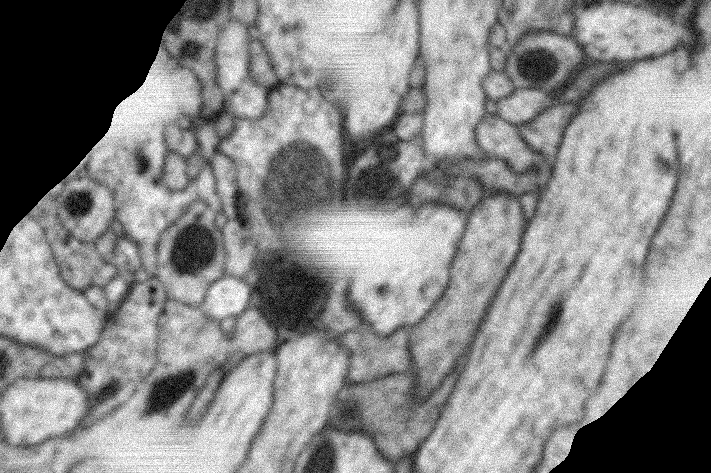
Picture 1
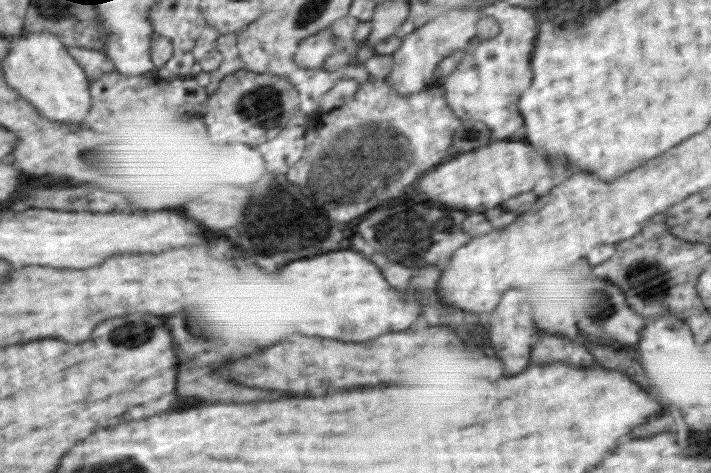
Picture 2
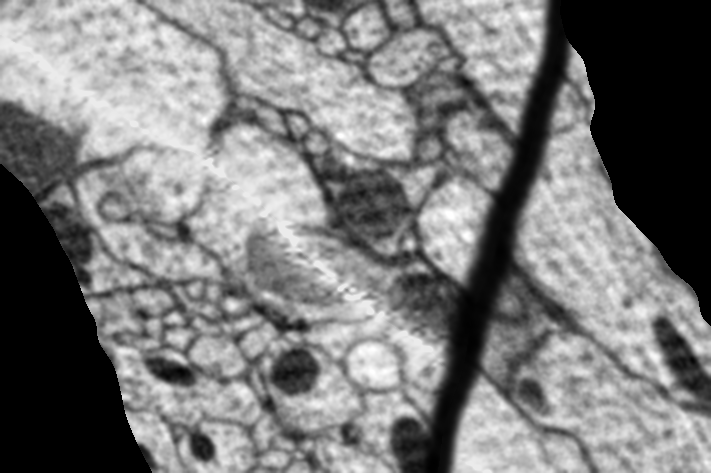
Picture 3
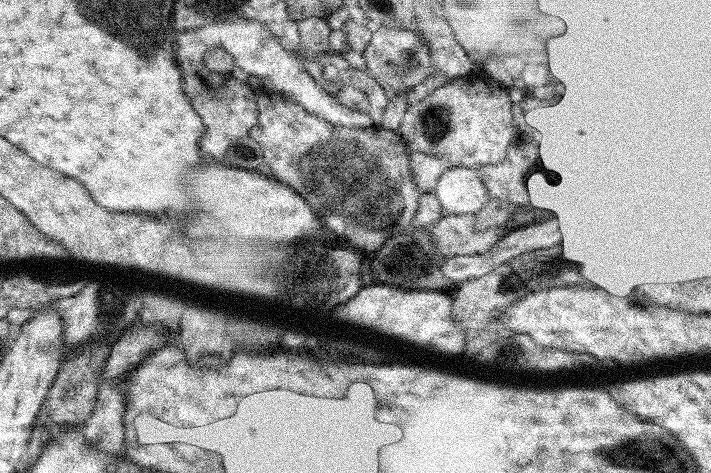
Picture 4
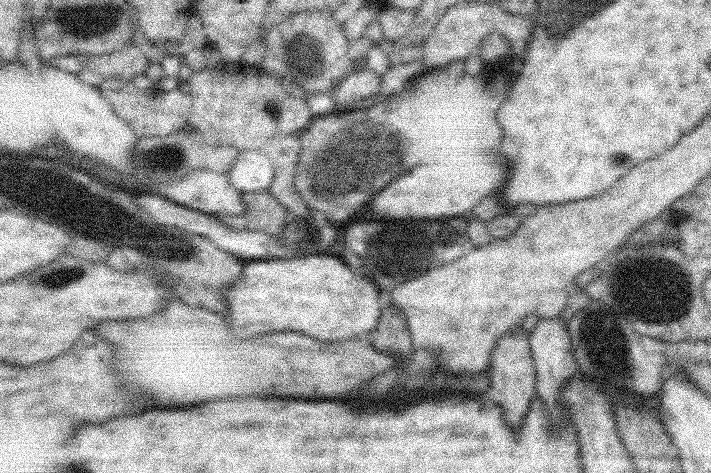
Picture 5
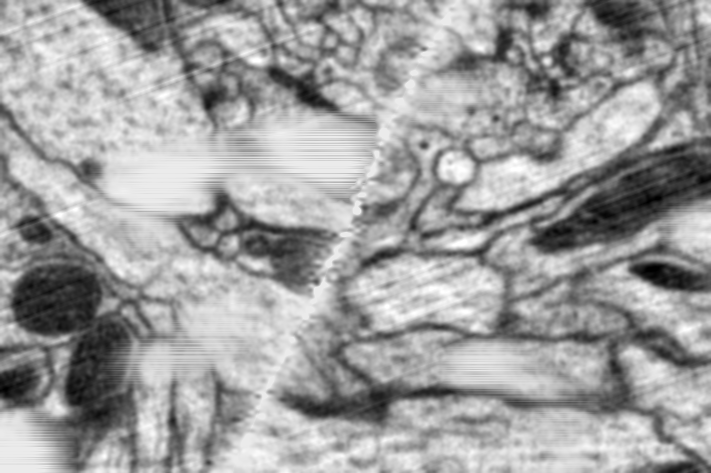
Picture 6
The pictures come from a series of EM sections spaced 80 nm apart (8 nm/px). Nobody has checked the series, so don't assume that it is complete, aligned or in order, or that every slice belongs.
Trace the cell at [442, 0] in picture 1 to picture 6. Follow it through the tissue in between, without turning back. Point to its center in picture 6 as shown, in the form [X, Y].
[253, 327]

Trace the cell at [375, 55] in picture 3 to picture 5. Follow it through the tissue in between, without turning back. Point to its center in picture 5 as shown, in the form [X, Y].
[511, 370]

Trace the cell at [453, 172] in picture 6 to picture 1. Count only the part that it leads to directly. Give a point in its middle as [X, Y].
[227, 297]

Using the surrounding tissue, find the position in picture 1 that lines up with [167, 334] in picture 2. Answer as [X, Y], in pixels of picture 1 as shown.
[335, 447]

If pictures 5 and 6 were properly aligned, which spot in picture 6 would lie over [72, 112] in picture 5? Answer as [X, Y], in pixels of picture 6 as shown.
[641, 105]

